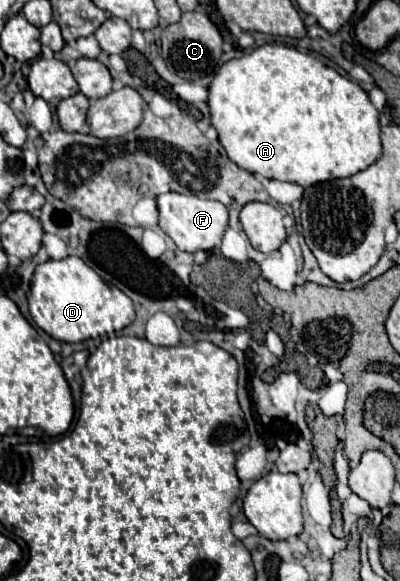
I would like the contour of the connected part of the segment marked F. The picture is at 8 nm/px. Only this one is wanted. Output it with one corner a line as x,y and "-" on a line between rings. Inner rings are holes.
167,192
157,198
157,208
159,208
159,228
173,238
179,250
185,252
197,252
197,250
213,250
221,244
221,238
227,228
227,208
217,202
217,200
203,200
197,198
195,194
177,194
177,192

